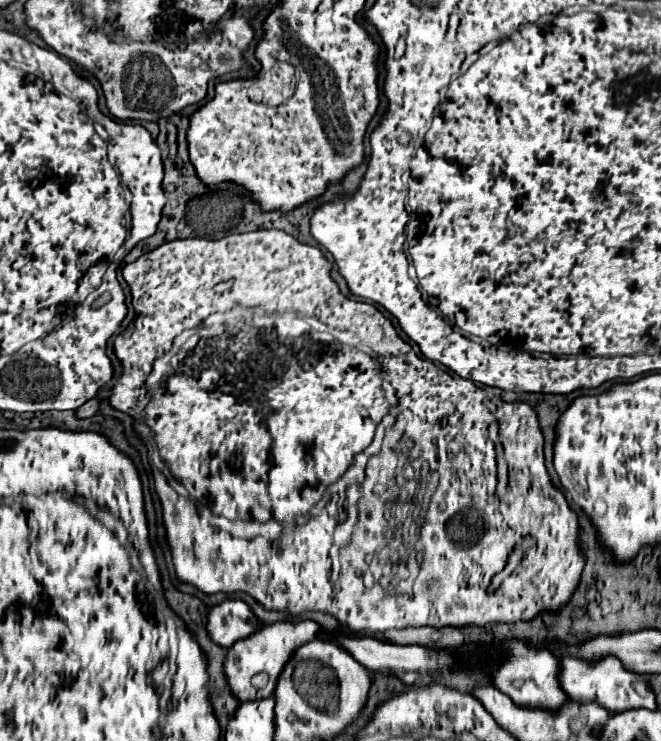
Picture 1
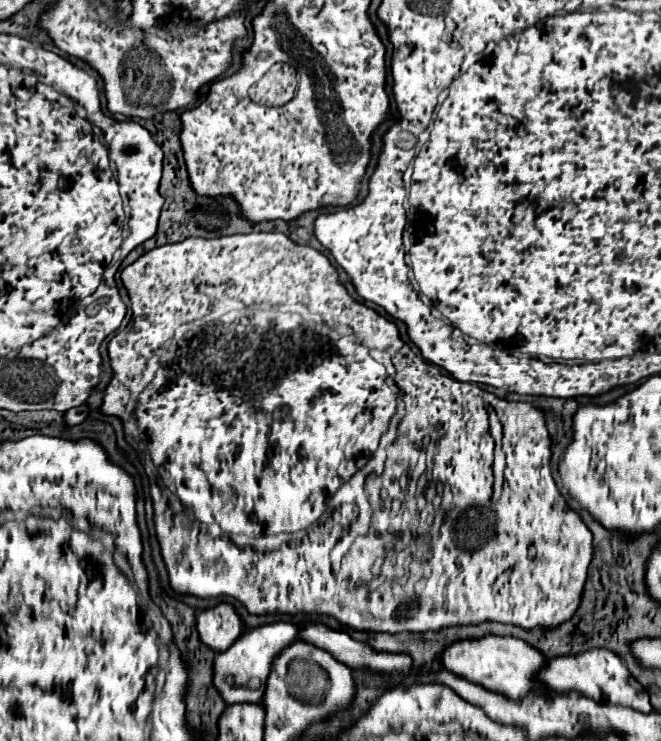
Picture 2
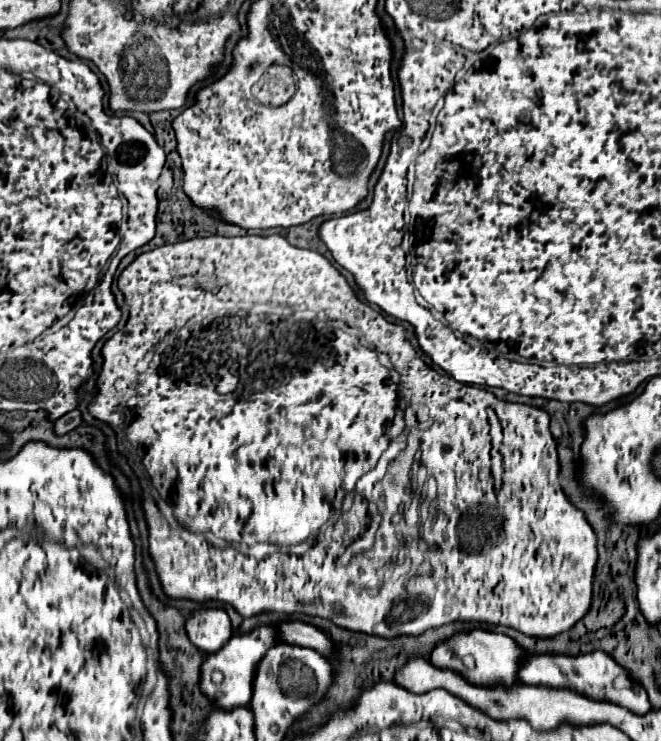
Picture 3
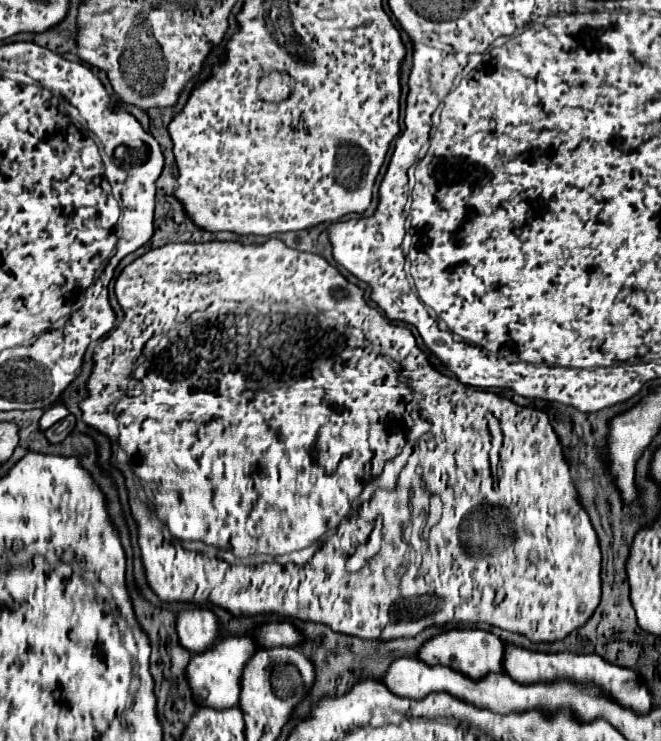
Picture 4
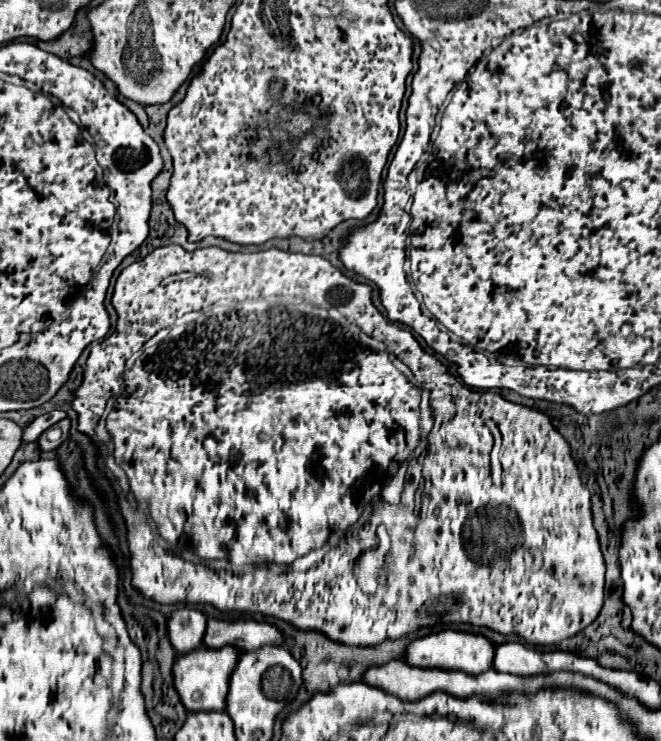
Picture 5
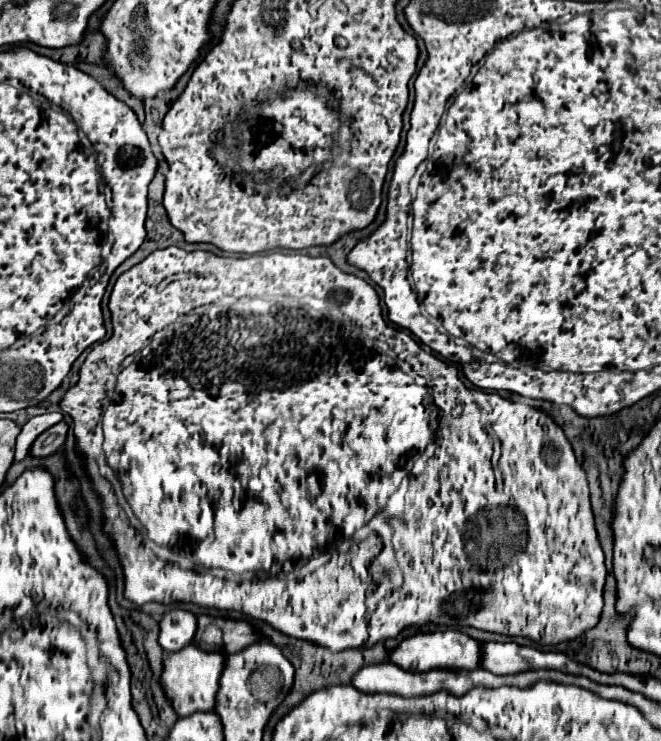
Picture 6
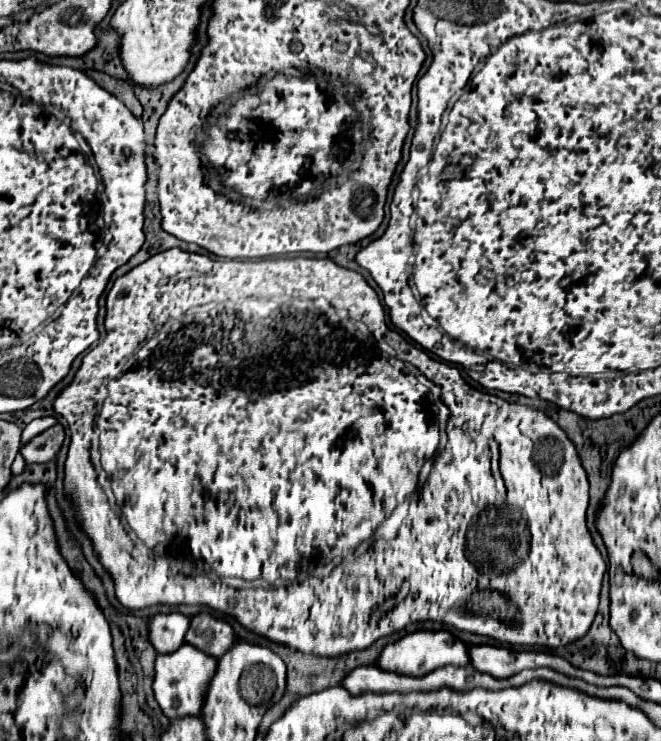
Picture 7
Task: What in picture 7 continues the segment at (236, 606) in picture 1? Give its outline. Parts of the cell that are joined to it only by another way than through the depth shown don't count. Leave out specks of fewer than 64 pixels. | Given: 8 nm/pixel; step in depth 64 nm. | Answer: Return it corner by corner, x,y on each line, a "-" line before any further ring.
178,612
156,614
148,622
148,640
152,640
158,654
160,652
174,652
176,648
180,648
188,626
190,626
188,618

